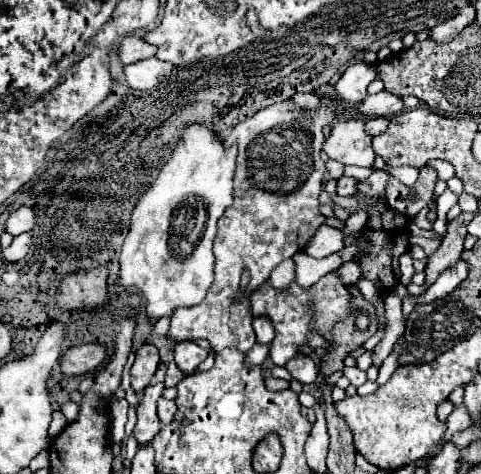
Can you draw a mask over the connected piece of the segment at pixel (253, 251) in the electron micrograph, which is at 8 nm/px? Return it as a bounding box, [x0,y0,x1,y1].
[168,92,340,354]

